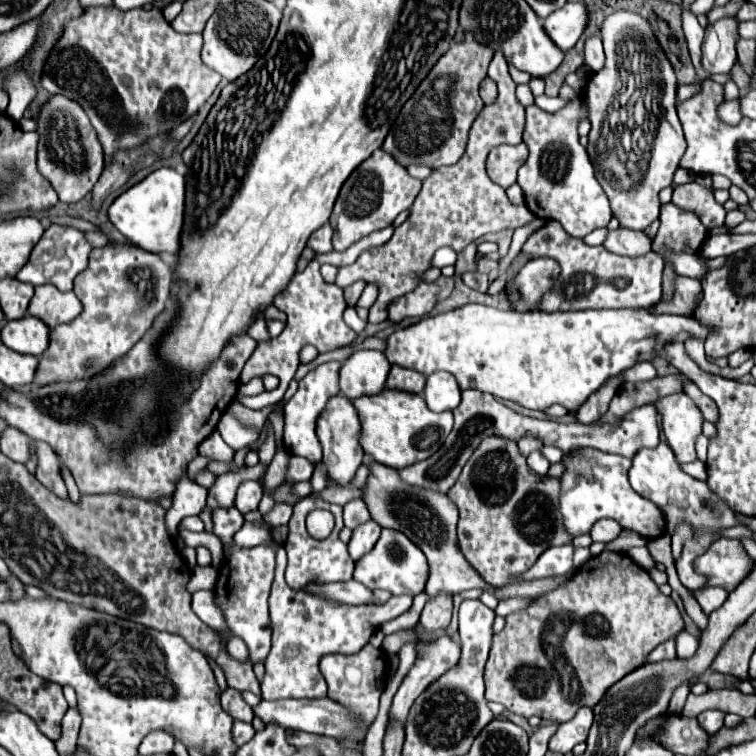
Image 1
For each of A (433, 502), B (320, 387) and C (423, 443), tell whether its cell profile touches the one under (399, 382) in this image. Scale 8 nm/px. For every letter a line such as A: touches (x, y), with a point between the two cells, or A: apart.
A: apart
B: apart
C: touches (404, 391)

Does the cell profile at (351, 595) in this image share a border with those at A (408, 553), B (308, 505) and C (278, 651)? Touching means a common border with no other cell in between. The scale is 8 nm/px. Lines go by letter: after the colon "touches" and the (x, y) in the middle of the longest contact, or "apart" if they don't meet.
A: touches (363, 584)
B: touches (327, 583)
C: touches (337, 601)

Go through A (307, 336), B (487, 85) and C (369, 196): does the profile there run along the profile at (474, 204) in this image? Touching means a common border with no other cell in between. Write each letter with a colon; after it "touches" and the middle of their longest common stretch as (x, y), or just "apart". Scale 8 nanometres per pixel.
A: touches (367, 249)
B: touches (496, 88)
C: touches (416, 195)

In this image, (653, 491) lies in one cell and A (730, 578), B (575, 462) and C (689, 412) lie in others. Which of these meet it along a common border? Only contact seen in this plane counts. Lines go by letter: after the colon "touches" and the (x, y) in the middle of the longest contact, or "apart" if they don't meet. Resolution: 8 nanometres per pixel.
A: touches (701, 556)
B: touches (646, 497)
C: touches (672, 452)

